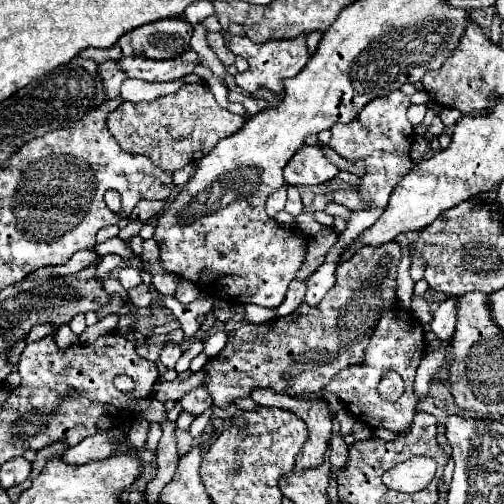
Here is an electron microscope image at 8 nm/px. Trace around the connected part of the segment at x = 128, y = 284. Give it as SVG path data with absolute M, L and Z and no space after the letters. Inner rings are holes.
M124 266L124 268L120 268L120 282L122 282L122 286L124 286L126 290L130 290L130 288L138 286L142 280L140 280L140 274L138 274L136 268Z

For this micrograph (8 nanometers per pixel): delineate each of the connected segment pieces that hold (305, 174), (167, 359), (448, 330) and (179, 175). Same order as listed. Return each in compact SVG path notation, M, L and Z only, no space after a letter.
M302 146L302 150L298 150L298 154L294 154L294 158L286 164L284 182L294 186L322 184L332 180L336 174L338 168L324 158L320 146Z
M168 344L168 346L164 346L164 350L162 350L162 354L160 354L160 362L162 362L164 366L168 366L168 368L174 368L176 362L180 360L180 356L182 356L180 344Z
M448 298L434 312L434 318L432 318L430 326L432 326L432 332L436 334L436 338L442 344L450 344L450 340L454 336L454 324L456 324L456 318L454 318L454 298Z
M190 163L186 165L186 168L184 170L177 170L173 172L173 182L177 186L182 186L182 184L186 184L188 180L193 176L194 174L194 165L193 163Z

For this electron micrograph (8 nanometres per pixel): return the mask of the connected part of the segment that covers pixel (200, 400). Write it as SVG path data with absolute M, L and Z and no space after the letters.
M202 386L196 388L194 392L186 394L179 403L192 416L200 416L206 408L210 408L213 405L213 402L210 402L210 396L202 390Z

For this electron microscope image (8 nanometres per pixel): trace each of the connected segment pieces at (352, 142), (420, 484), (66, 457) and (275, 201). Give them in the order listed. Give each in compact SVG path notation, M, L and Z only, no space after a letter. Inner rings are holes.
M396 90L394 94L388 94L386 98L374 98L374 102L368 102L366 110L362 110L362 114L358 114L358 118L354 118L354 122L338 124L338 126L330 128L330 132L332 132L330 148L336 154L340 154L348 162L364 160L366 172L360 178L356 192L370 206L368 206L368 210L352 210L350 212L348 226L344 232L340 232L338 242L330 248L324 264L312 276L306 278L306 286L308 286L306 298L304 298L306 304L318 306L318 302L324 298L324 294L330 290L330 286L334 286L334 270L336 270L336 264L342 256L342 254L338 254L338 250L342 250L342 246L348 246L348 242L358 238L358 234L362 230L370 228L380 218L394 186L412 170L414 162L410 160L410 146L412 146L412 138L414 138L414 128L406 118L408 106L410 106L410 98L404 96L400 90Z
M414 456L384 474L384 484L398 492L418 492L424 490L434 478L436 464L426 456Z
M102 432L102 434L94 434L90 438L84 438L80 444L68 448L64 454L62 454L62 460L68 462L68 464L86 464L86 462L92 462L92 460L104 460L108 456L112 456L112 438Z
M278 188L274 194L270 194L268 202L266 202L266 212L270 218L276 218L278 212L284 210L284 202L286 202L286 190Z

